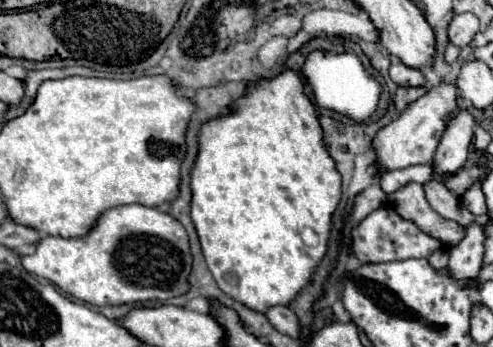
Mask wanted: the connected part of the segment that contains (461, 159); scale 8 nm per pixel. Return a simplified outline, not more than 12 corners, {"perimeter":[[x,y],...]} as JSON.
{"perimeter":[[469,112],[449,120],[433,158],[437,178],[465,166],[475,120]]}

